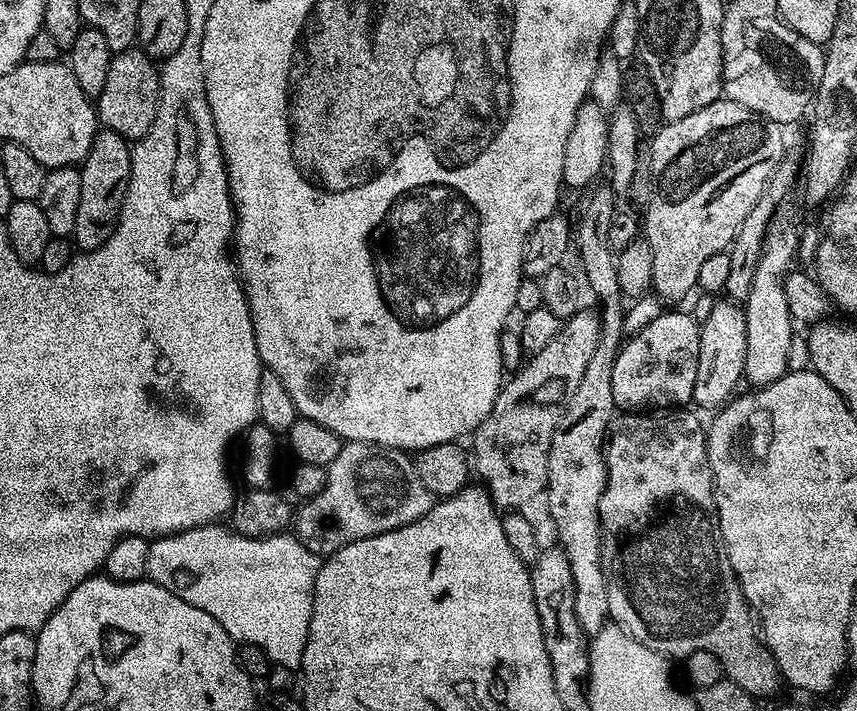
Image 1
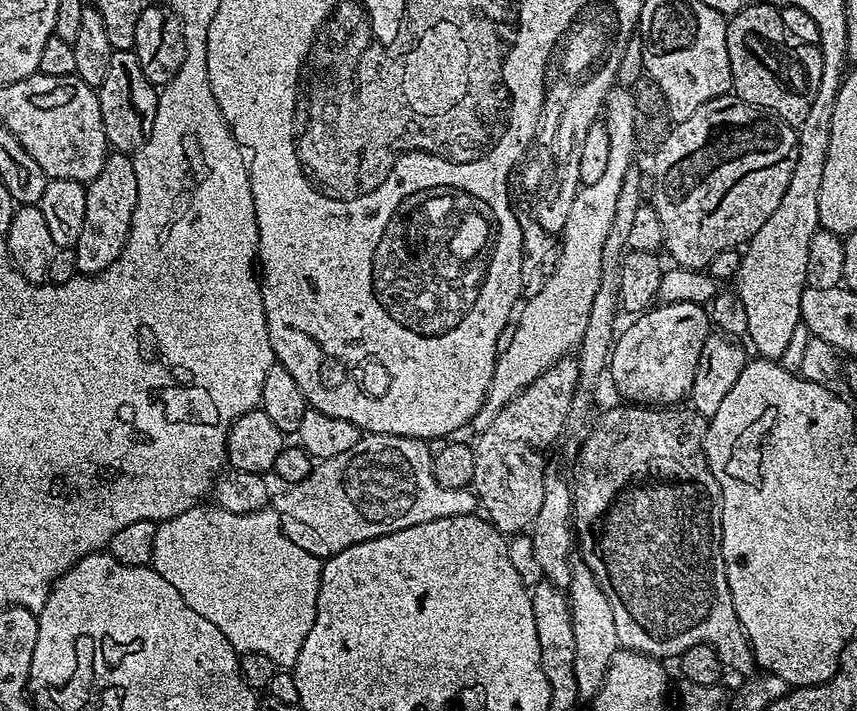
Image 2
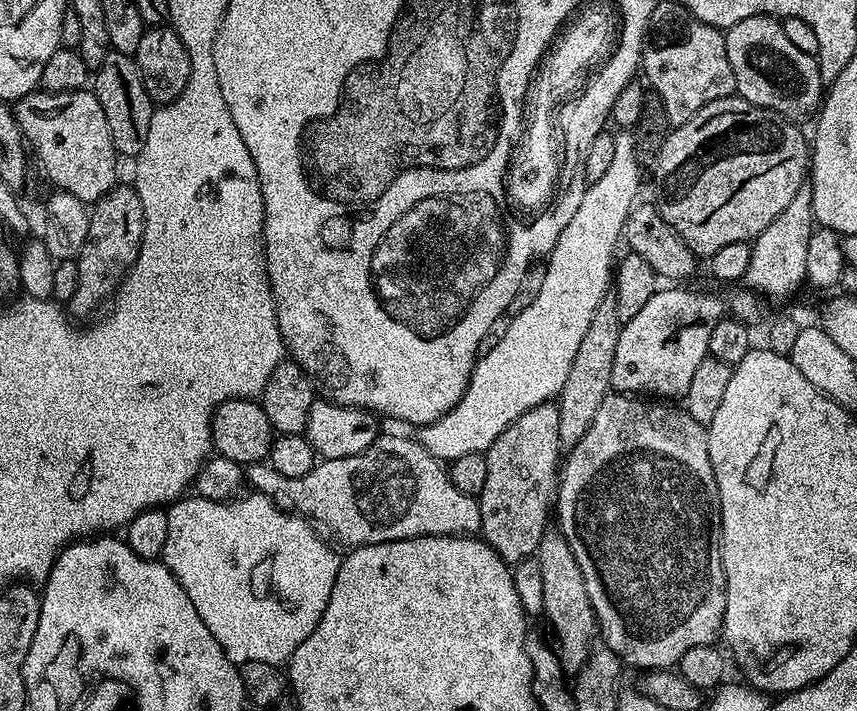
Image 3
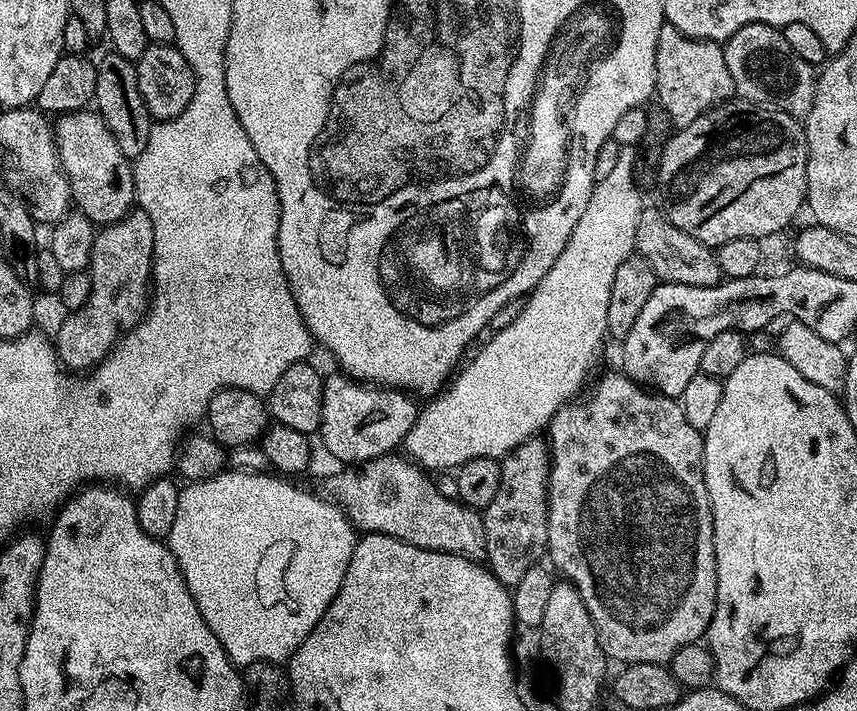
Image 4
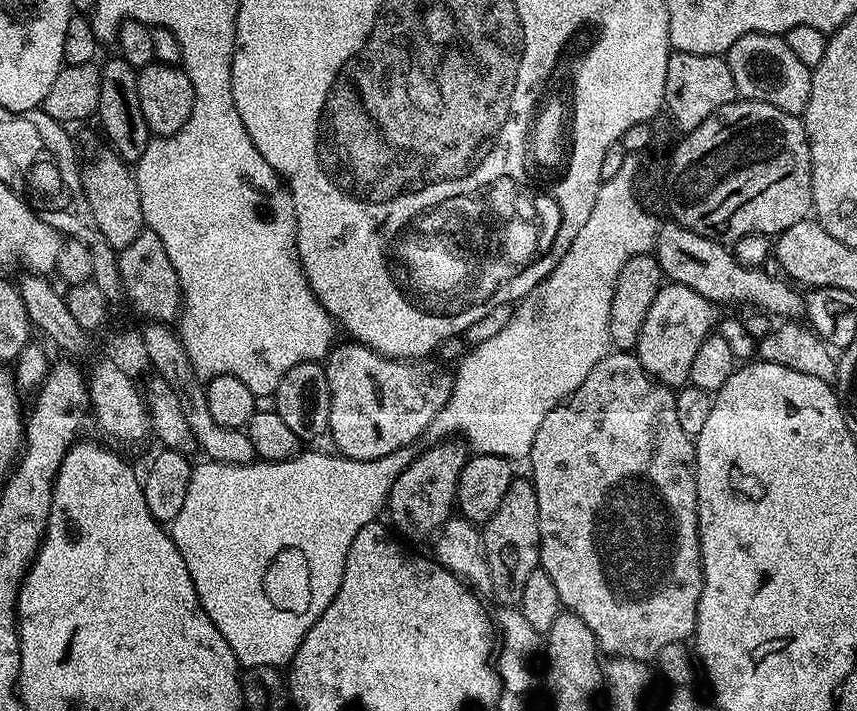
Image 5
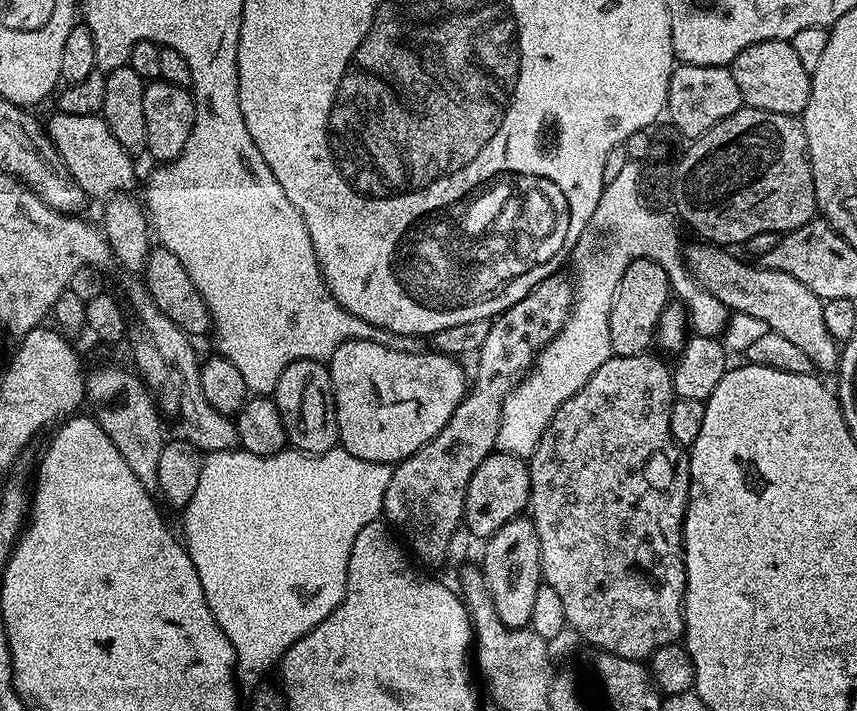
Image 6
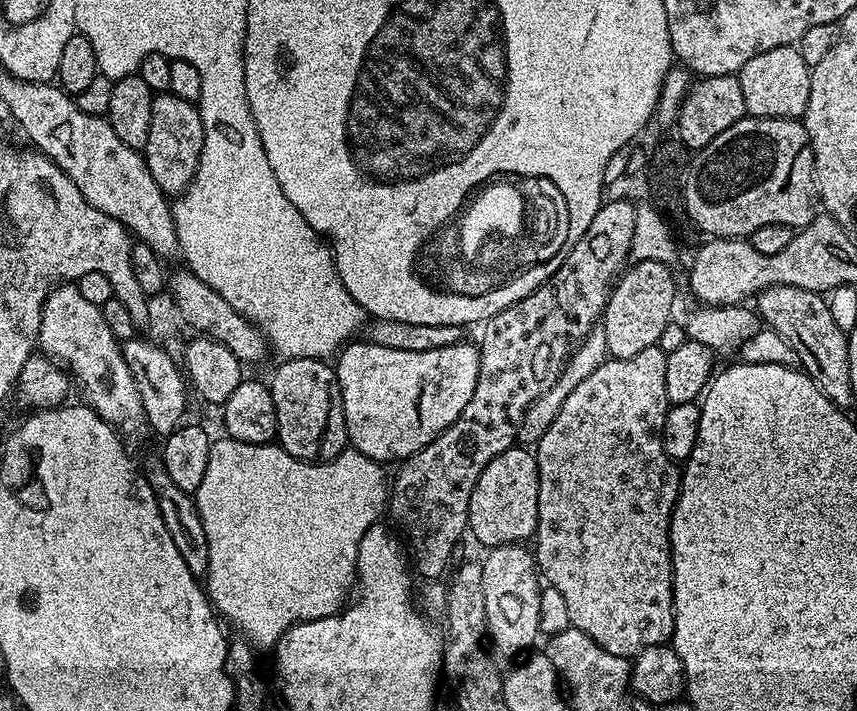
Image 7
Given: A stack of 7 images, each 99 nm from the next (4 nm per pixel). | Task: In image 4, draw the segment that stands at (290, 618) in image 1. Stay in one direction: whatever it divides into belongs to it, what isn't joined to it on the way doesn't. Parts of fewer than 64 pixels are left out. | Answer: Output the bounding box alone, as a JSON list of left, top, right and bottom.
[166,470,358,666]

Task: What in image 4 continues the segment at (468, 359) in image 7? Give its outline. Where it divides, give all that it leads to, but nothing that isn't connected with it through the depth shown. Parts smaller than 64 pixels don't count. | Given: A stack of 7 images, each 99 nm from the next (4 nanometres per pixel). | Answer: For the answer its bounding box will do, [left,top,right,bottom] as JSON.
[318,374,418,466]

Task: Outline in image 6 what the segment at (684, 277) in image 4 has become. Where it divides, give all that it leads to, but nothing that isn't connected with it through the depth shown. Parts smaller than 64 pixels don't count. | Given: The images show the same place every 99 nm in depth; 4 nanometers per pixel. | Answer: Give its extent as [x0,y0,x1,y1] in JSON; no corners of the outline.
[686,242,841,373]

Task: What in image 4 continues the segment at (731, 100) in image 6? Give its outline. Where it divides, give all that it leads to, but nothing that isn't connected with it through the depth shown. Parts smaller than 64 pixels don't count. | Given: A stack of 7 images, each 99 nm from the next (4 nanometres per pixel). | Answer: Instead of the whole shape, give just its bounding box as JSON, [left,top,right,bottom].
[656,22,734,129]

